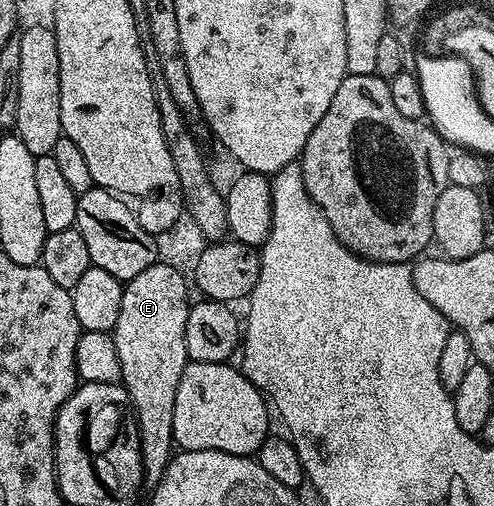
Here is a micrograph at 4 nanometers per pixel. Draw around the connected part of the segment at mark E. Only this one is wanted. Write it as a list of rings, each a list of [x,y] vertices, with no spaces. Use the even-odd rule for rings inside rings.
[[[157,261],[153,266],[144,268],[140,276],[122,287],[122,303],[120,316],[116,316],[116,324],[112,337],[116,344],[116,356],[120,356],[122,376],[121,385],[130,393],[130,405],[138,420],[138,435],[142,445],[142,472],[147,487],[157,486],[170,463],[174,445],[174,429],[172,428],[172,412],[176,408],[176,388],[180,384],[180,376],[186,363],[186,325],[192,305],[192,298],[186,295],[188,278],[183,271],[172,268],[167,262]]]

